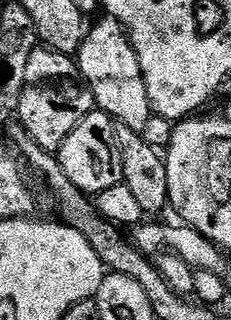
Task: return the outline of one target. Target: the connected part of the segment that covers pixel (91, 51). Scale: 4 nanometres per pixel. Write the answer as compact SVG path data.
M103 18L87 29L78 53L78 72L96 99L96 108L111 116L132 134L143 133L146 122L153 116L152 107L146 94L146 84L138 66L136 51L128 41L120 23L111 18Z

